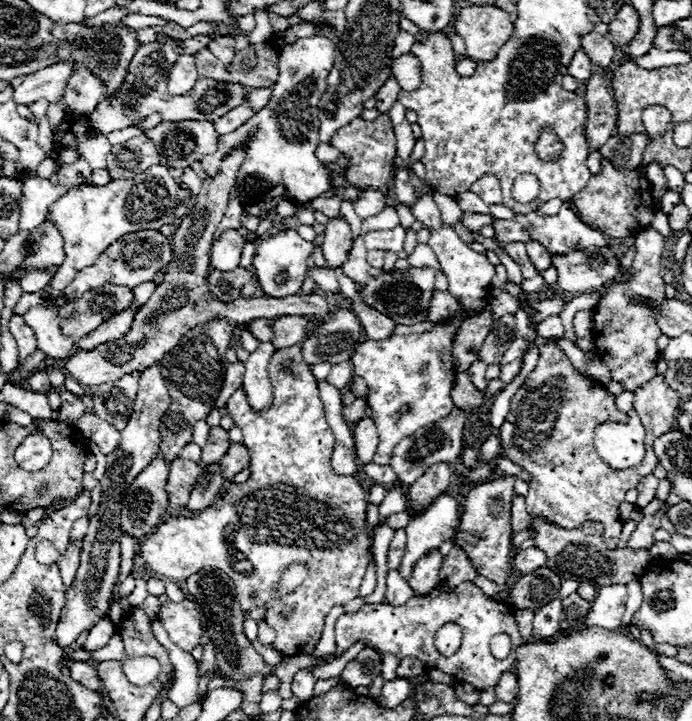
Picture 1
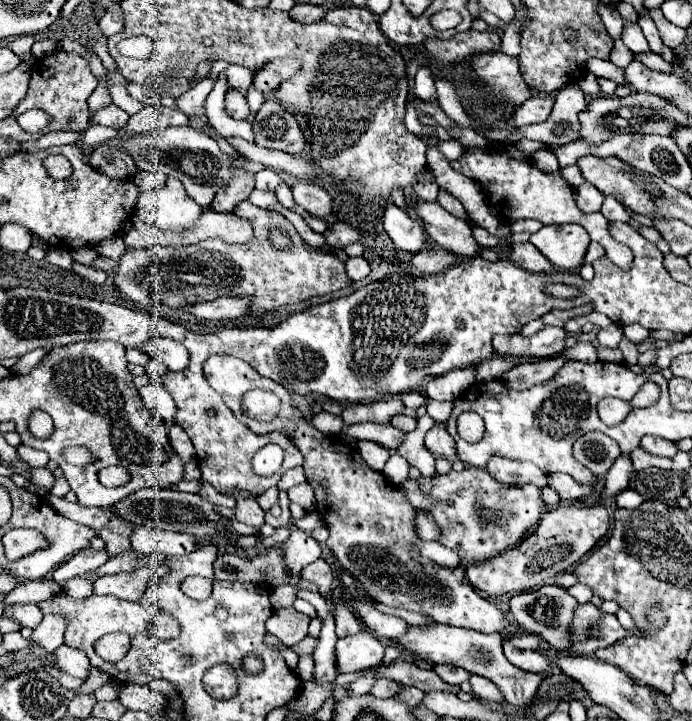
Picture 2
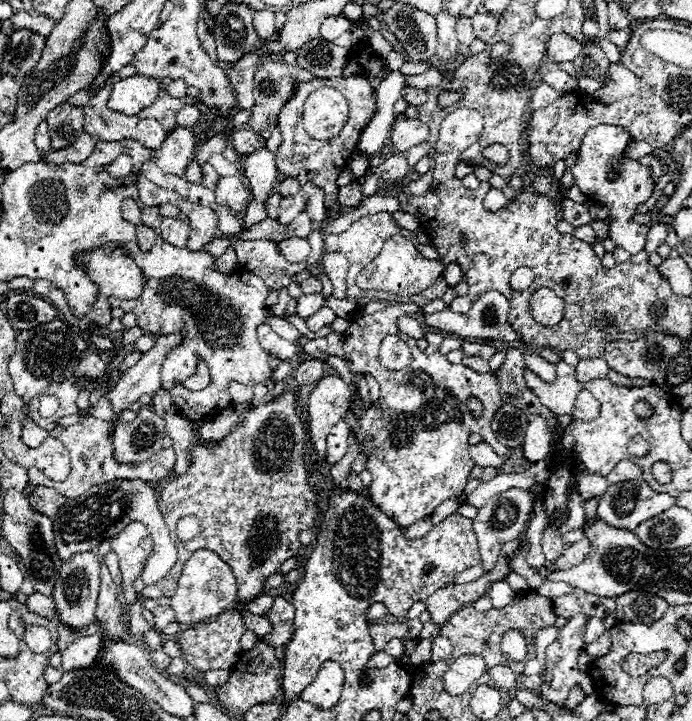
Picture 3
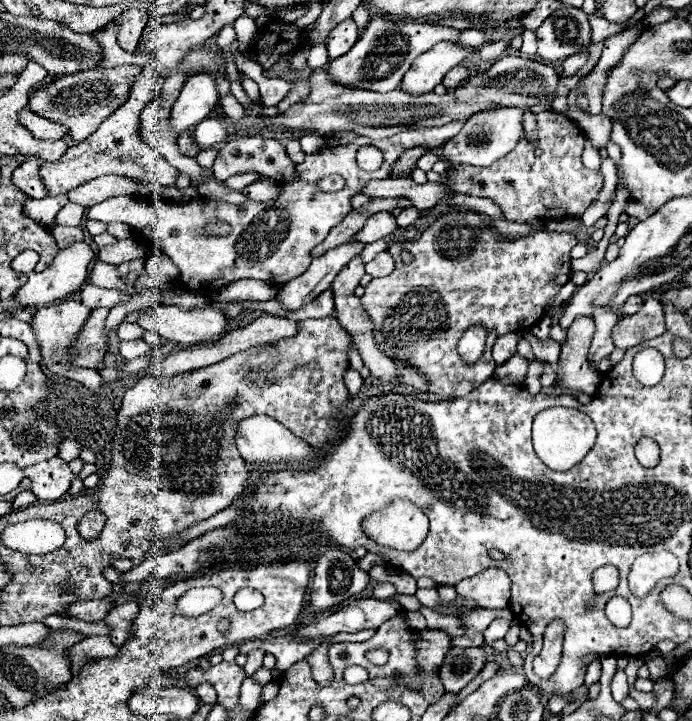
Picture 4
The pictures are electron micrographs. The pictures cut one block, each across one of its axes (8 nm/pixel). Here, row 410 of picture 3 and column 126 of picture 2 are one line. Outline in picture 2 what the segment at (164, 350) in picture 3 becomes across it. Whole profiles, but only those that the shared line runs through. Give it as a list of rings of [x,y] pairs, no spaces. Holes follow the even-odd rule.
[[[110,104],[110,106],[100,108],[98,112],[94,112],[94,114],[92,114],[92,122],[120,130],[120,128],[128,122],[128,114],[126,114],[124,110],[120,110],[118,106]]]

